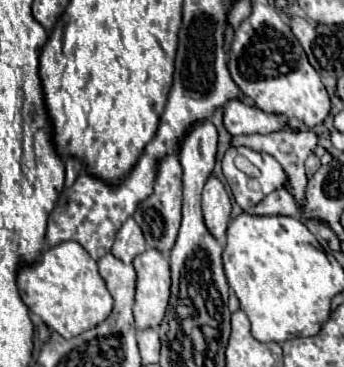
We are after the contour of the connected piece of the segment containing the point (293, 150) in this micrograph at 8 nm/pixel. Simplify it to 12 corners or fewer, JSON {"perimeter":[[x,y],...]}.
{"perimeter":[[299,126],[267,136],[233,136],[275,156],[303,202],[307,176],[303,162],[315,154],[319,136]]}

